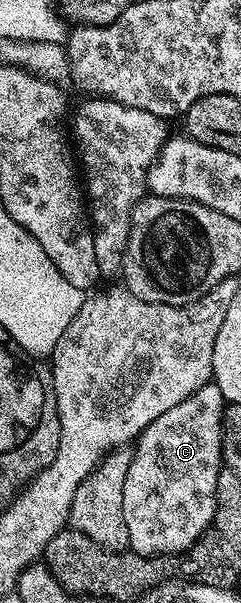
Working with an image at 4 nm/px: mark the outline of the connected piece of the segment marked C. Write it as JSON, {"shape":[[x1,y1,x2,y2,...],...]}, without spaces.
{"shape":[[215,381,208,382,198,388,198,392,186,396,182,404,174,404,170,412,162,412,162,416,151,422,136,439,122,492,122,520,126,524,131,553,179,556,208,531,208,525,214,520,218,476,224,460,225,405]]}

